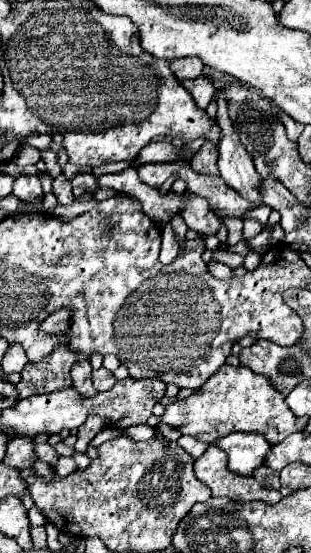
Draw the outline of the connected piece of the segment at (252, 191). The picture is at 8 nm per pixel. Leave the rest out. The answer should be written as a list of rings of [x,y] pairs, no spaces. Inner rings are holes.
[[[219,90],[219,100],[217,100],[217,124],[221,128],[217,164],[223,182],[229,188],[237,190],[253,206],[263,206],[261,176],[257,174],[247,150],[239,144],[239,134],[235,132],[227,116],[227,102],[223,100],[223,90]]]

